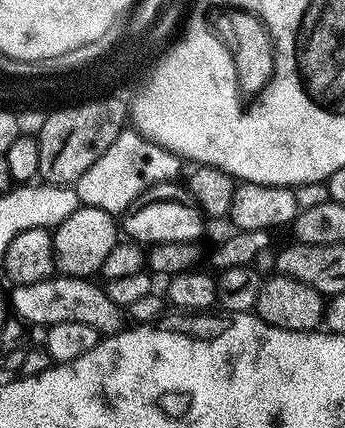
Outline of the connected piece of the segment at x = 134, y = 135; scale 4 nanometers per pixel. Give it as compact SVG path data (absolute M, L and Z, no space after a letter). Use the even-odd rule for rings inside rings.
M126 128L108 148L74 183L78 201L83 207L104 210L118 216L137 203L154 184L169 183L178 178L181 157L173 150L159 144L132 128Z

